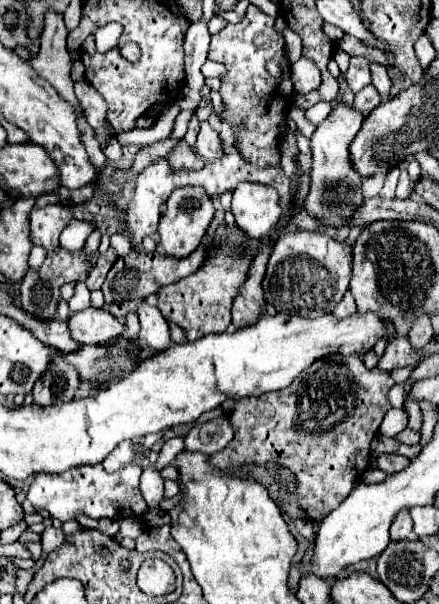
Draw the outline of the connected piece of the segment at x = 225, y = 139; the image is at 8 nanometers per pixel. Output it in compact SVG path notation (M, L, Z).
M214 120L213 126L216 126L217 130L220 133L224 151L227 152L229 149L232 149L235 143L235 134L230 124L220 120L218 122Z

